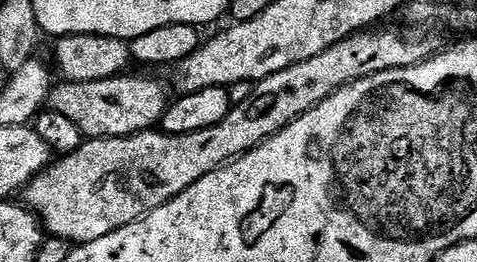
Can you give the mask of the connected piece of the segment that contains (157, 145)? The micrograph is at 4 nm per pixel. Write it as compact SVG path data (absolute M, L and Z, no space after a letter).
M380 27L375 31L361 31L356 33L352 37L346 38L344 41L340 41L334 47L330 47L326 51L322 51L322 55L314 55L314 59L306 59L302 63L294 63L294 67L286 67L286 71L278 71L266 79L255 82L251 96L247 97L242 103L233 105L230 112L226 115L226 119L222 119L222 123L214 123L214 127L206 127L206 131L194 131L193 133L187 133L186 135L174 135L173 133L166 133L163 131L149 131L146 133L135 133L129 137L87 138L74 150L73 153L65 153L59 159L53 160L47 169L43 169L29 185L24 186L22 190L23 204L36 214L45 234L67 241L73 246L85 245L94 239L102 239L102 235L110 235L115 231L115 229L121 229L135 221L141 221L143 217L147 217L150 211L154 211L158 207L162 207L170 199L174 199L179 195L179 193L186 191L186 187L190 187L194 183L198 183L198 179L202 179L206 175L210 175L210 171L221 169L223 165L228 165L231 161L235 161L236 158L240 157L243 153L249 153L251 149L258 147L266 139L270 139L275 133L285 129L290 123L294 123L294 119L298 119L302 115L306 115L306 111L310 111L314 107L318 107L318 103L322 103L322 99L326 99L330 95L334 95L334 91L338 91L342 87L346 87L358 79L366 79L370 75L378 75L378 71L405 69L411 65L416 65L418 62L431 57L432 54L437 52L442 45L442 42L439 41L441 38L436 35L421 35L416 31L399 31L400 33L395 33L392 29L384 28L385 27Z

